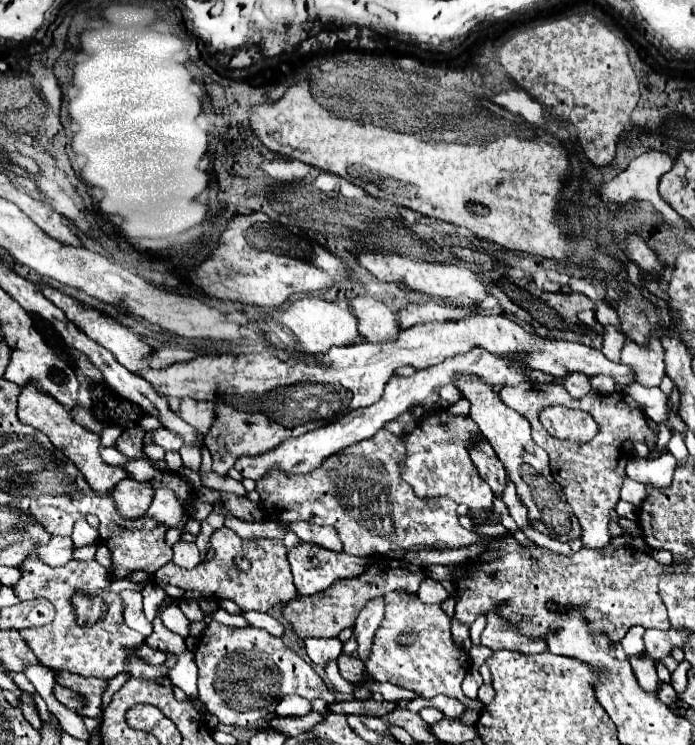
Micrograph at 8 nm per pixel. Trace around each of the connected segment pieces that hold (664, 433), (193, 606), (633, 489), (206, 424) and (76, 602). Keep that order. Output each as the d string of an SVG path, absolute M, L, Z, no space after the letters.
M659 426L659 434L657 434L657 442L655 442L655 446L653 446L653 450L651 450L651 458L655 458L655 456L659 456L659 452L667 446L667 442L669 442L669 438L671 438L671 430L667 428L667 426Z
M182 600L180 602L182 612L191 622L203 619L203 612L200 610L197 602L197 600Z
M625 476L625 484L621 488L621 498L639 508L643 504L643 500L645 500L645 484L635 482L629 476Z
M189 398L181 402L179 416L201 434L207 434L215 420L215 412L213 412L213 406L209 406L209 402L195 402Z
M75 592L71 596L71 606L75 610L79 626L99 622L107 610L105 600L101 596L93 596L93 594L85 594L85 592Z

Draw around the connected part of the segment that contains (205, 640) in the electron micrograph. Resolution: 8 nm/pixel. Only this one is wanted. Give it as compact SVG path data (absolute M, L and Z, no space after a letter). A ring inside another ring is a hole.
M213 620L199 636L199 644L195 648L195 662L199 668L199 680L197 680L199 700L203 702L203 706L207 706L207 712L215 714L219 722L225 726L245 728L245 726L253 726L253 720L261 720L269 716L269 700L271 702L275 700L275 692L277 696L297 694L307 700L321 698L325 702L335 702L335 694L325 686L323 678L301 656L297 656L291 648L287 648L281 638L275 638L261 628L233 628Z

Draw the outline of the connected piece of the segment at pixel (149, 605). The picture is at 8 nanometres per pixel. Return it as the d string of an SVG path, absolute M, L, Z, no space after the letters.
M149 582L145 584L143 588L143 606L145 606L145 616L149 618L149 622L153 622L153 618L157 616L157 604L163 602L165 598L165 592L161 588L157 588L157 584Z

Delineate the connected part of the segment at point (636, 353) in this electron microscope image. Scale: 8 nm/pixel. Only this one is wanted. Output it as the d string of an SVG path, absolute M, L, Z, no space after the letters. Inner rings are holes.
M651 338L647 346L629 340L621 352L621 362L633 366L637 382L645 387L658 387L665 376L663 346L657 338Z

